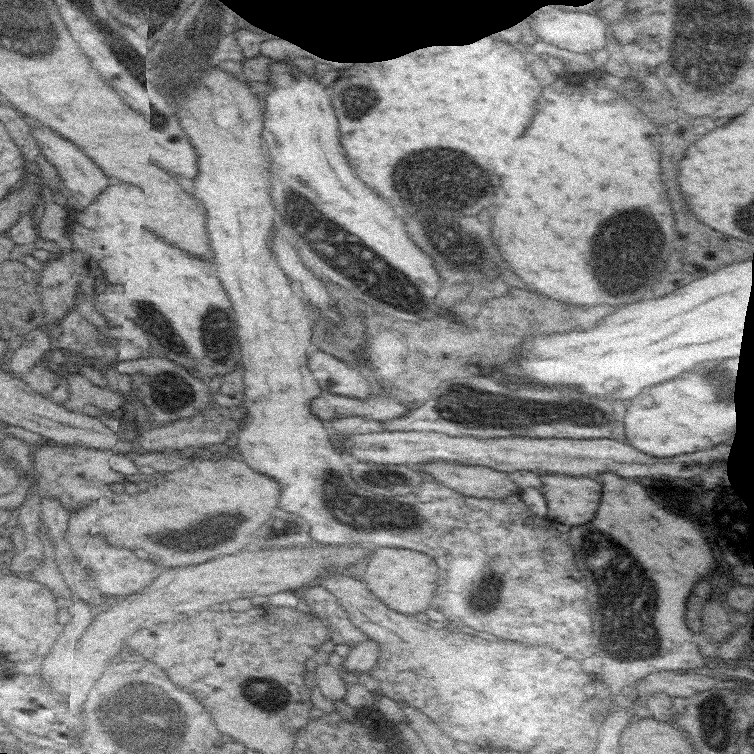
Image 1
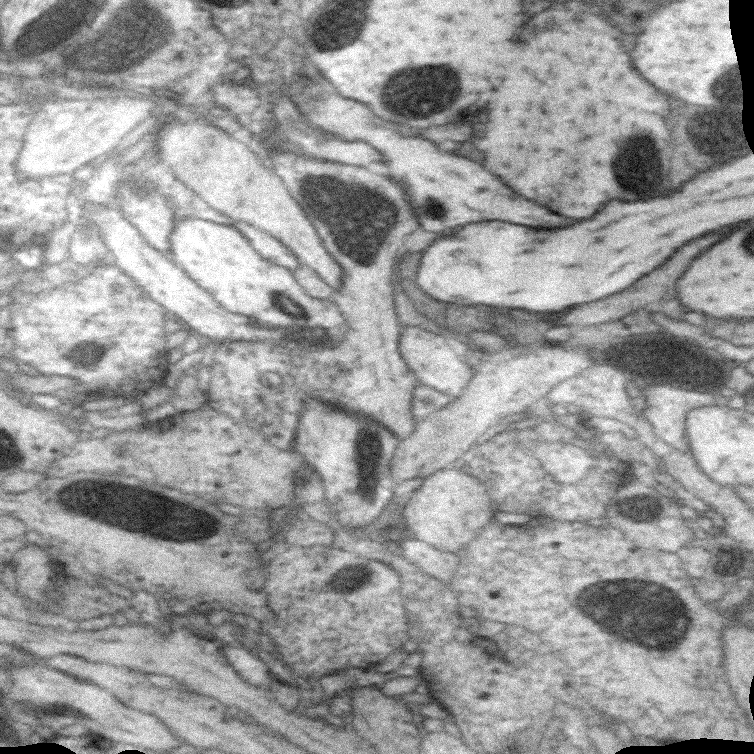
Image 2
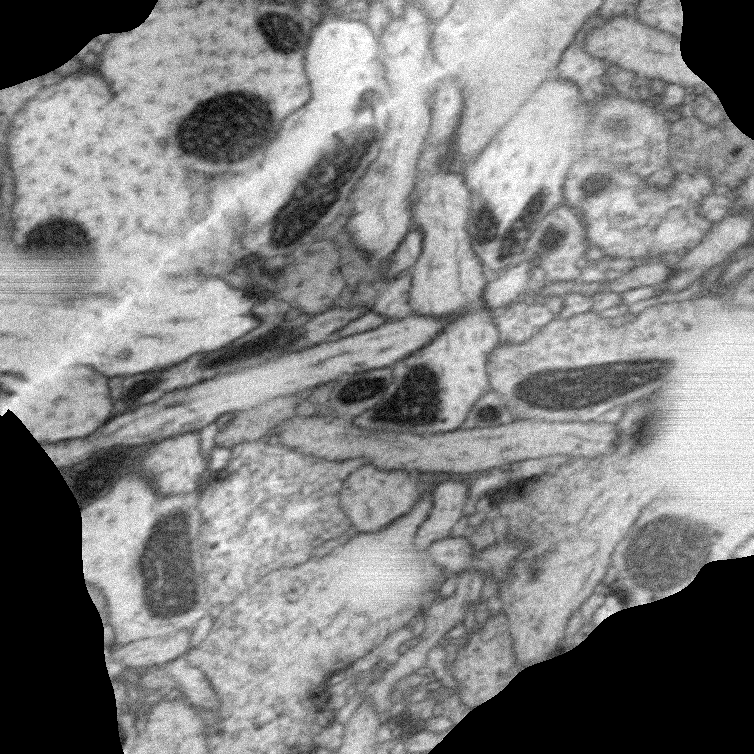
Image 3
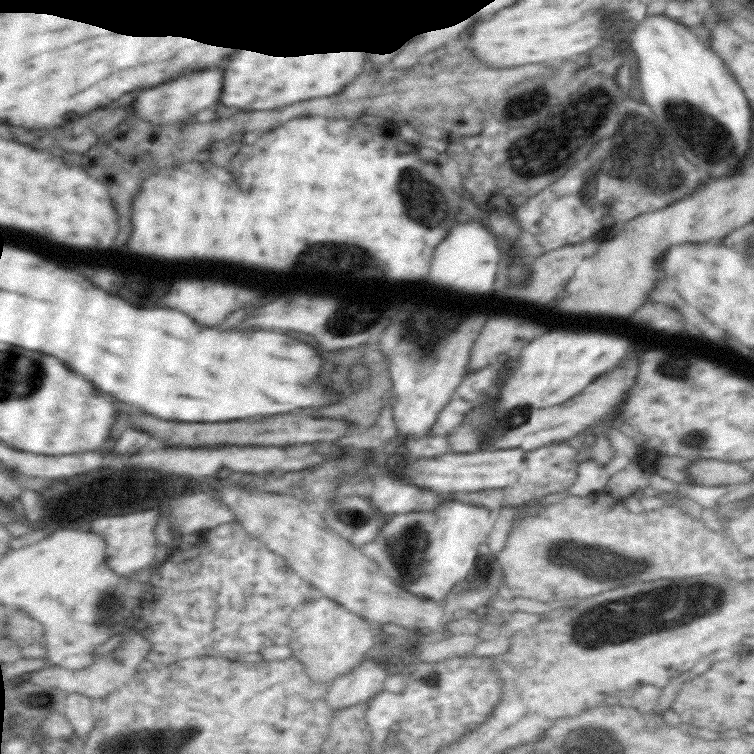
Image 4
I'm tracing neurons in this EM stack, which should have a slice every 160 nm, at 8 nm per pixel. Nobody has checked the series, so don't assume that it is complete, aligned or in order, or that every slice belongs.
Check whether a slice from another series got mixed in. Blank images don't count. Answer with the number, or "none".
none

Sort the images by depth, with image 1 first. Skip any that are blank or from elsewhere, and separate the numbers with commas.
1, 3, 4, 2

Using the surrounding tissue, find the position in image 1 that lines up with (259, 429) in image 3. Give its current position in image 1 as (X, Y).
(507, 493)

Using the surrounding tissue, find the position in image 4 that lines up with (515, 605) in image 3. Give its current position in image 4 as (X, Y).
(437, 745)

